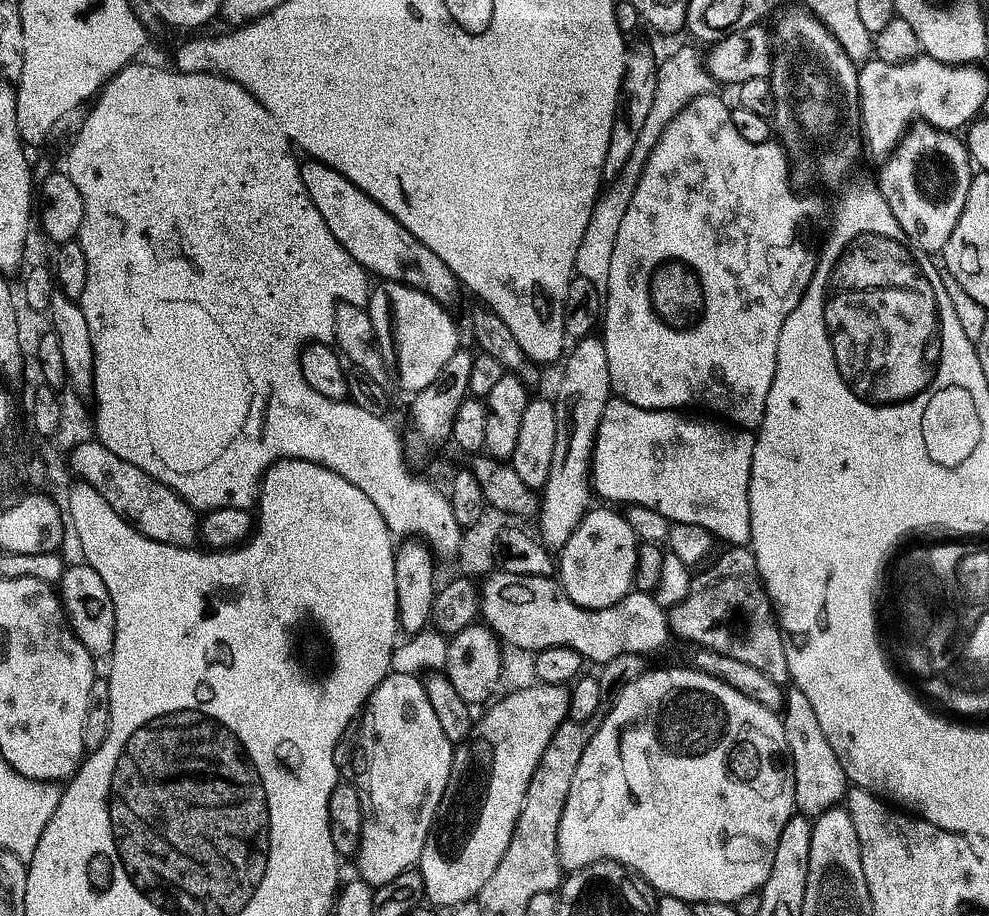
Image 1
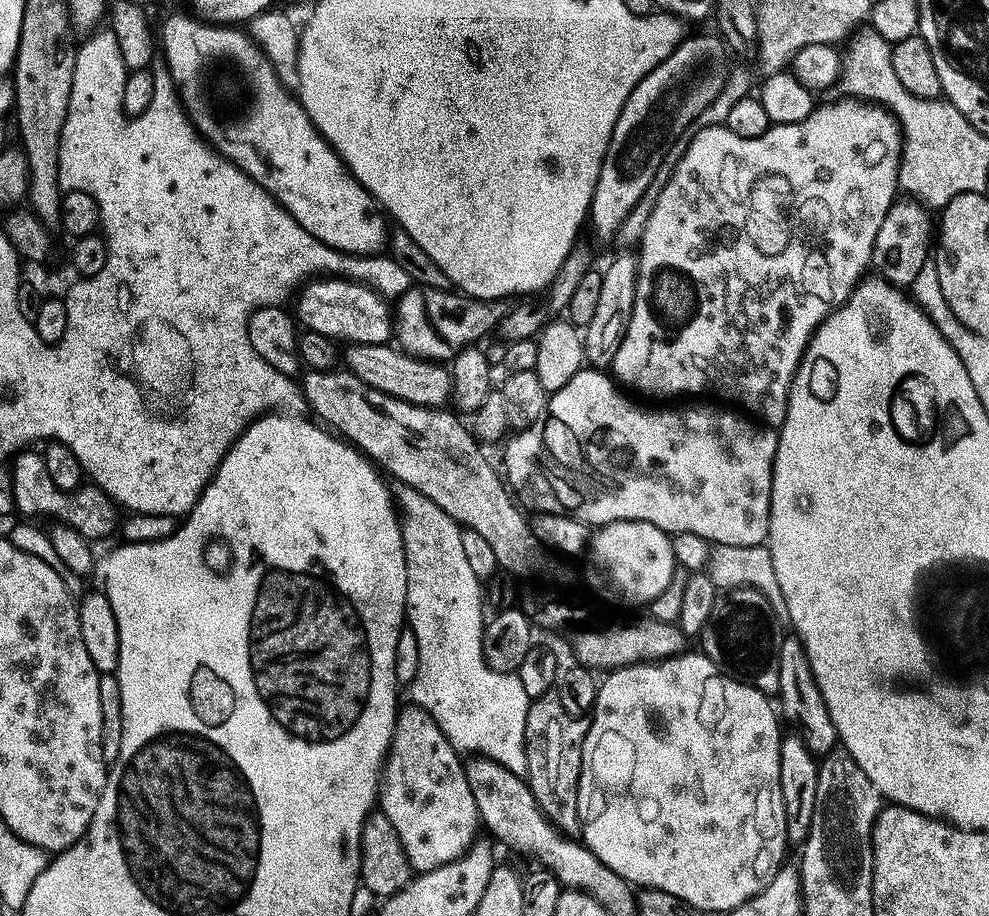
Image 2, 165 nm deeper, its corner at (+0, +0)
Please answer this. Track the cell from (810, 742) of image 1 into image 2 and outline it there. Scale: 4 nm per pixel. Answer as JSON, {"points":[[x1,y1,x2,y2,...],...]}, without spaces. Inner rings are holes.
{"points":[[785,637,782,654,779,658,779,666,781,669,781,685,779,686,780,695,778,700,779,703,782,702,780,708,782,712,783,710,785,712,783,712,783,715,797,722,804,743,815,757,828,756,829,753,837,749,839,736,833,719,830,717,829,707,826,706,825,699,822,698,821,688,818,687,816,676,809,664,805,646,799,637]]}

